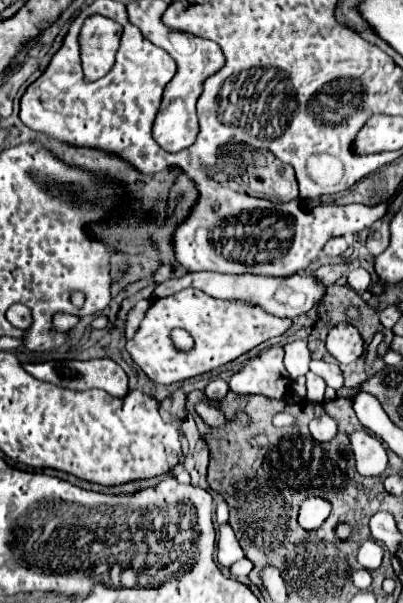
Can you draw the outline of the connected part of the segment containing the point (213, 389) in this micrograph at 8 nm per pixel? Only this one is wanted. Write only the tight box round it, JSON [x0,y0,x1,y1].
[205,379,229,401]

